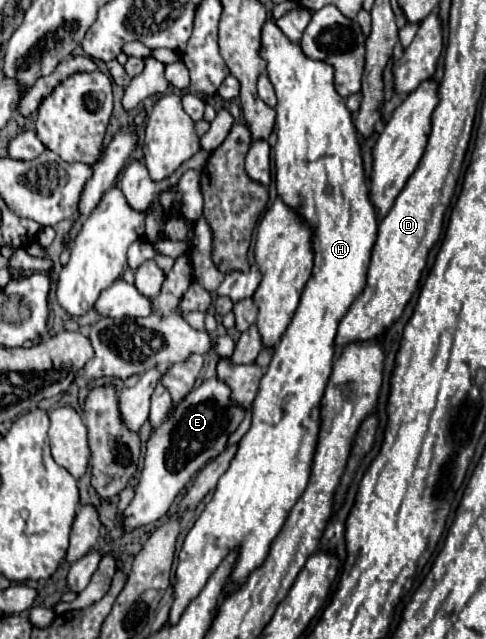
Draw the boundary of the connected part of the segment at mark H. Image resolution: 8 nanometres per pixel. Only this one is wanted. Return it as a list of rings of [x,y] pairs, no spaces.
[[[267,19],[261,31],[261,59],[267,63],[267,75],[277,93],[277,145],[275,151],[275,179],[277,191],[289,207],[299,209],[301,217],[309,221],[315,229],[313,249],[315,249],[315,267],[313,275],[305,285],[299,307],[283,333],[267,373],[259,383],[259,393],[253,401],[253,423],[247,435],[239,441],[237,455],[233,457],[229,469],[217,483],[213,499],[207,503],[201,517],[195,521],[191,531],[185,537],[183,549],[179,553],[177,565],[177,583],[175,583],[175,603],[169,613],[169,623],[177,623],[185,607],[197,593],[205,587],[209,575],[219,567],[219,563],[229,555],[231,549],[239,547],[237,569],[233,569],[231,581],[237,583],[241,577],[247,577],[269,551],[285,513],[293,507],[293,501],[301,495],[309,481],[309,469],[313,465],[313,453],[317,447],[317,433],[321,427],[321,409],[319,403],[323,398],[326,385],[332,373],[335,355],[335,335],[341,319],[345,317],[349,305],[357,299],[361,289],[365,289],[365,273],[369,267],[369,253],[373,241],[377,239],[377,215],[369,199],[369,187],[365,183],[363,159],[359,147],[359,135],[353,125],[351,111],[347,109],[345,99],[337,93],[333,85],[333,67],[325,61],[311,59],[303,53],[299,43],[293,43],[277,25],[275,19]]]

